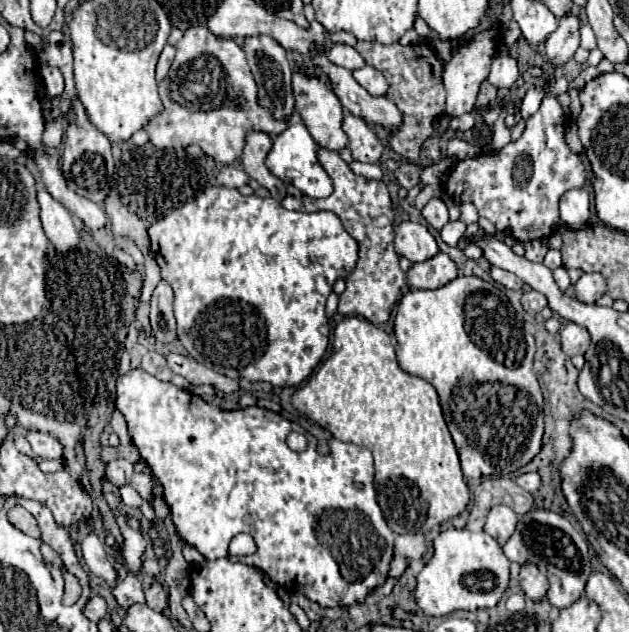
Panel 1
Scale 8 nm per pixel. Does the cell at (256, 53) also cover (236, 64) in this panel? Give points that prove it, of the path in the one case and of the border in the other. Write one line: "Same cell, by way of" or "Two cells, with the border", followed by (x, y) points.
Two cells, with the border (240, 43), (249, 63), (250, 71), (253, 73), (257, 83), (261, 104), (269, 109)

